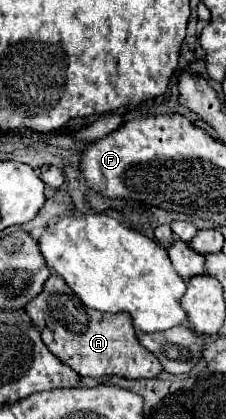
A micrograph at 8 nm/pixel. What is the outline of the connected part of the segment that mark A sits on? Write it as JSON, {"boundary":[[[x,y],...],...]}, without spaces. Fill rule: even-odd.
{"boundary":[[[50,275],[50,279],[44,283],[44,291],[28,301],[26,313],[40,331],[44,345],[80,377],[122,375],[130,379],[152,379],[162,371],[158,359],[138,343],[128,313],[100,313],[84,307],[60,275]]]}

